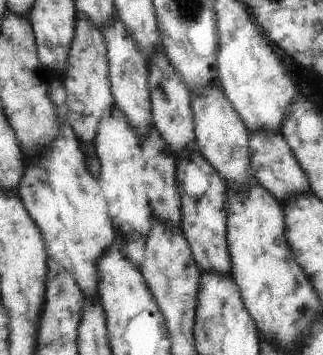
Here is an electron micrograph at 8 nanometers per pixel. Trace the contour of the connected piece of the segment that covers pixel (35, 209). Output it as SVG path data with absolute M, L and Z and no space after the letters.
M62 78L55 79L52 94L61 117L65 119L64 133L52 150L29 161L25 181L18 194L45 235L49 256L74 274L74 279L85 292L86 298L94 298L100 280L97 264L109 252L114 230L110 226L106 198L100 194L100 184L90 170L86 170L84 154L69 118L69 96Z

